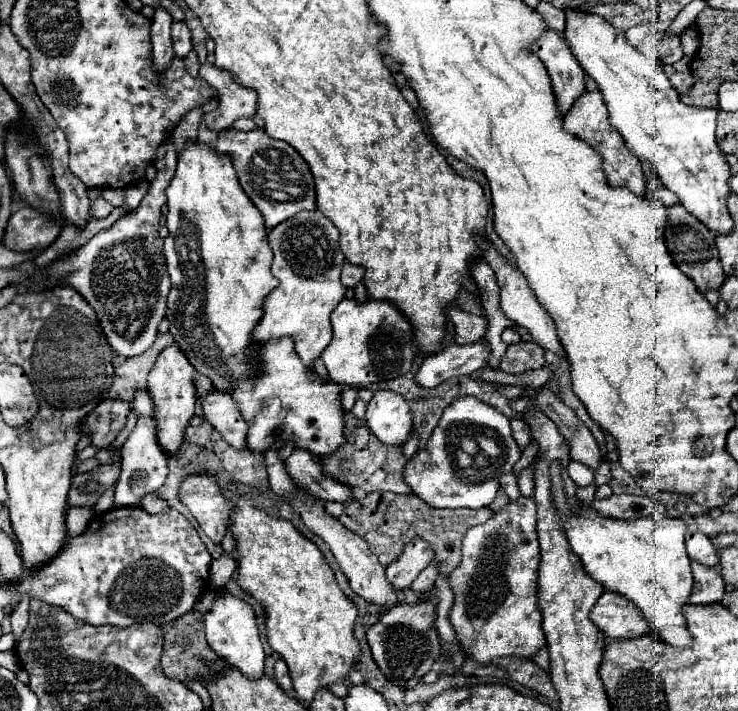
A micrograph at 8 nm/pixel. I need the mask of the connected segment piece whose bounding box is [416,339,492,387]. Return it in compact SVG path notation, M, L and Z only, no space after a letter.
M478 339L470 345L448 345L440 353L424 359L420 371L416 373L416 383L422 387L436 387L450 377L470 375L476 369L486 367L490 355L486 339Z

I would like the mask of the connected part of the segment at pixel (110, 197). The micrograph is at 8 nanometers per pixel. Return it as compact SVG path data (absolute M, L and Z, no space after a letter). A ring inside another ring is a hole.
M104 189L104 191L102 191L102 197L104 197L108 203L112 203L114 207L118 207L118 205L124 203L124 189Z

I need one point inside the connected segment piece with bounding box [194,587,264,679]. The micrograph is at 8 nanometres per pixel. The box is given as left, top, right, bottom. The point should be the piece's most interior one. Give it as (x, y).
(231, 630)

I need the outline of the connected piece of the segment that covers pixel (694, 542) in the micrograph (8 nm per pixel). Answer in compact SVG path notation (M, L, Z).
M688 533L686 535L686 547L688 547L688 555L694 561L700 561L708 567L716 567L720 563L720 555L716 551L716 547L712 545L712 541L704 535L704 533Z

